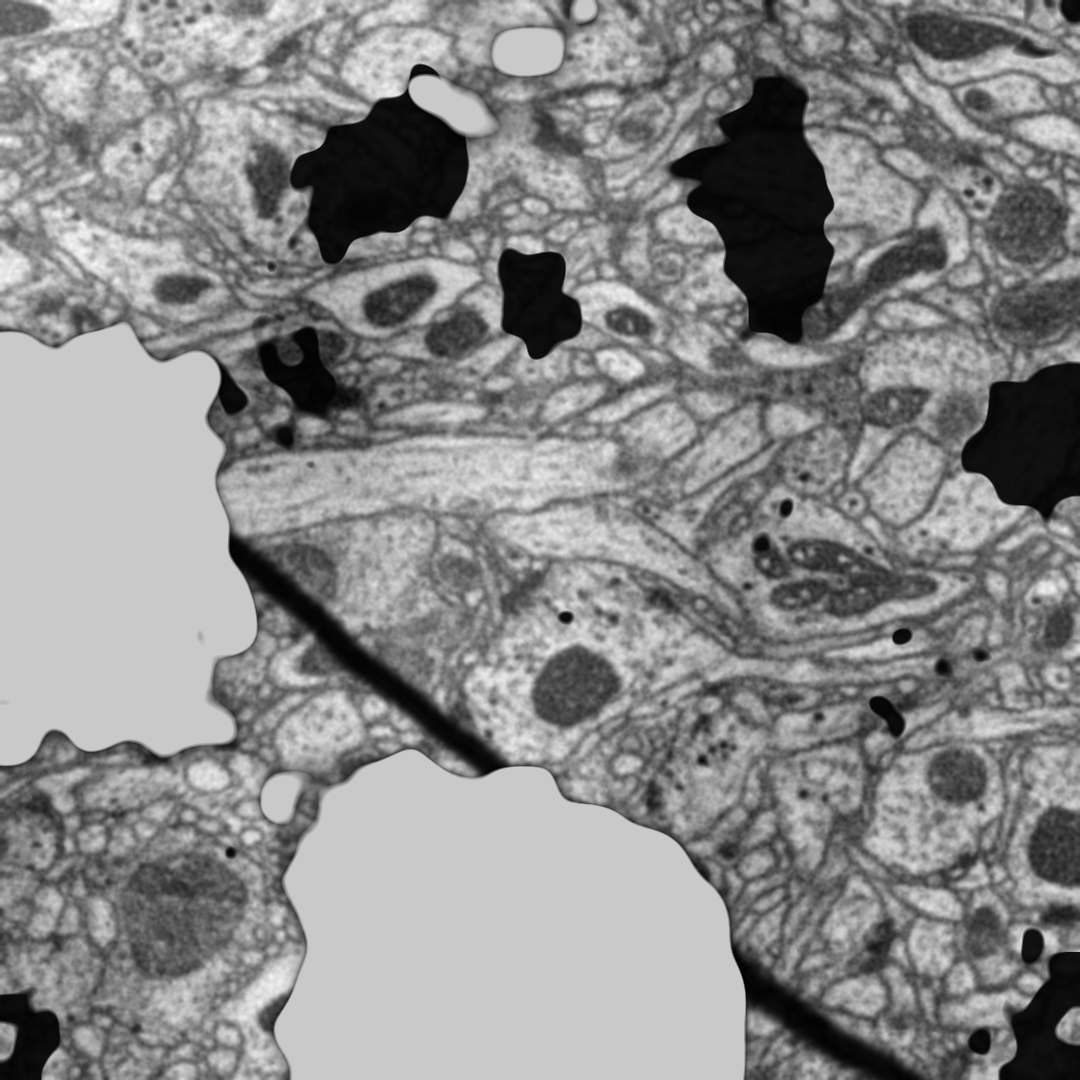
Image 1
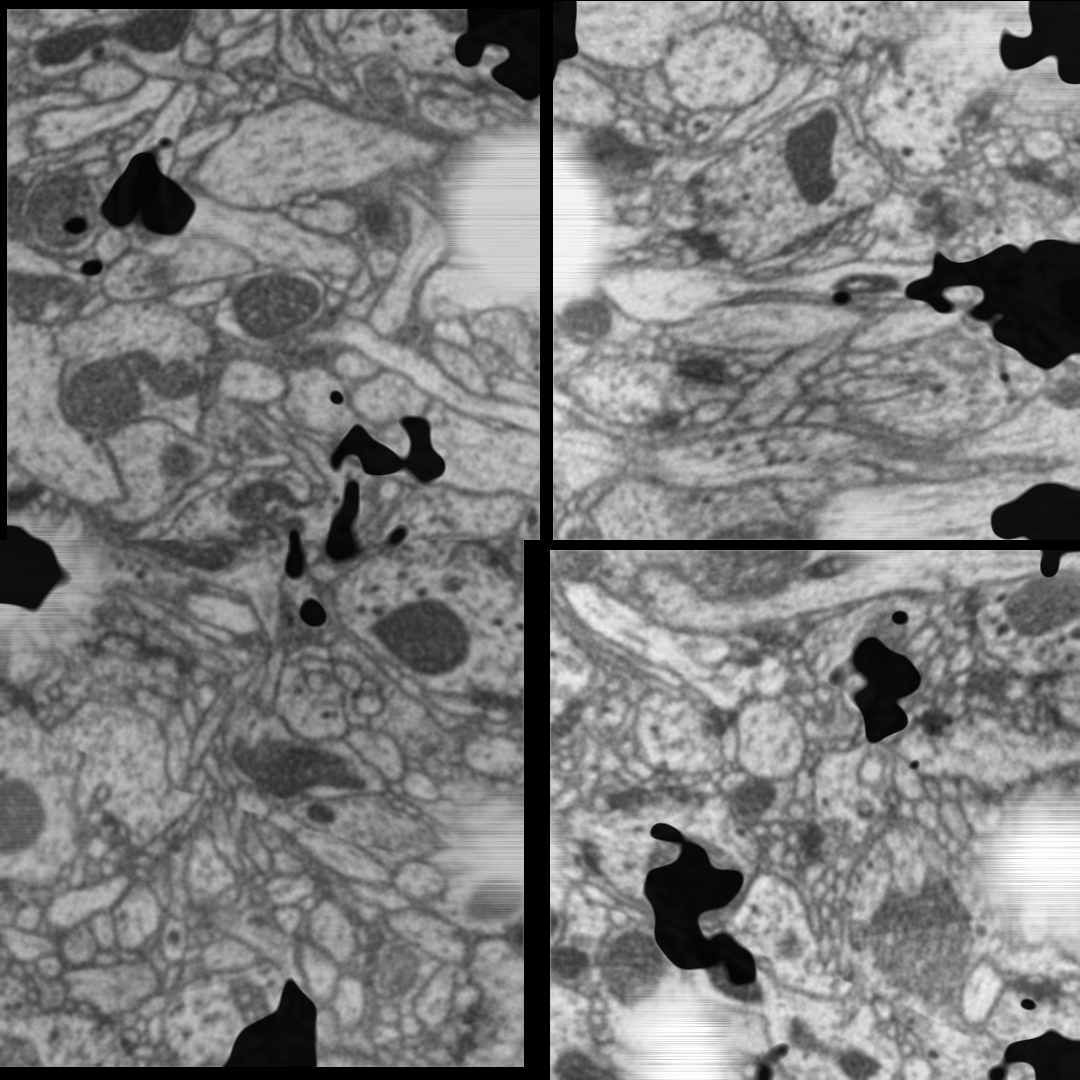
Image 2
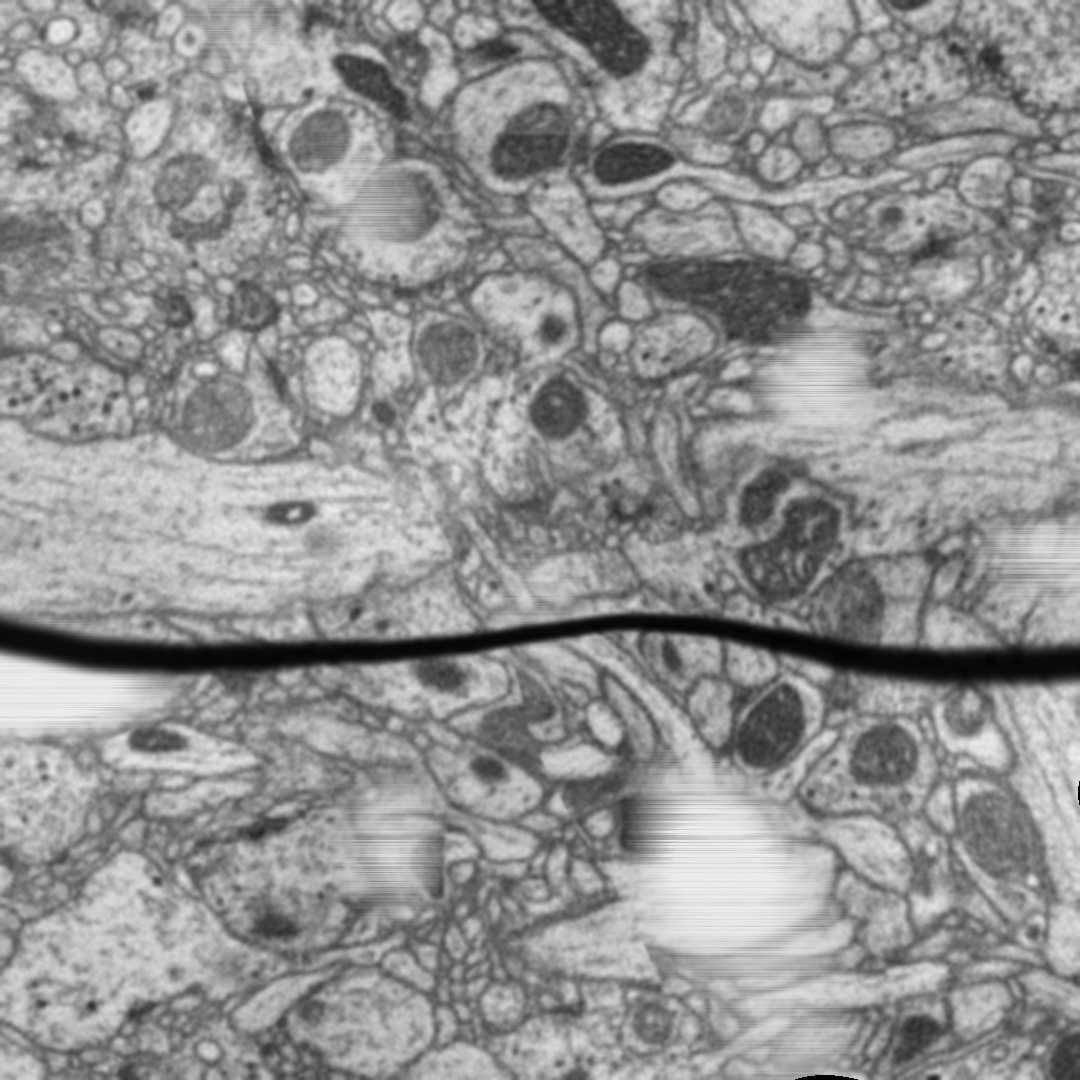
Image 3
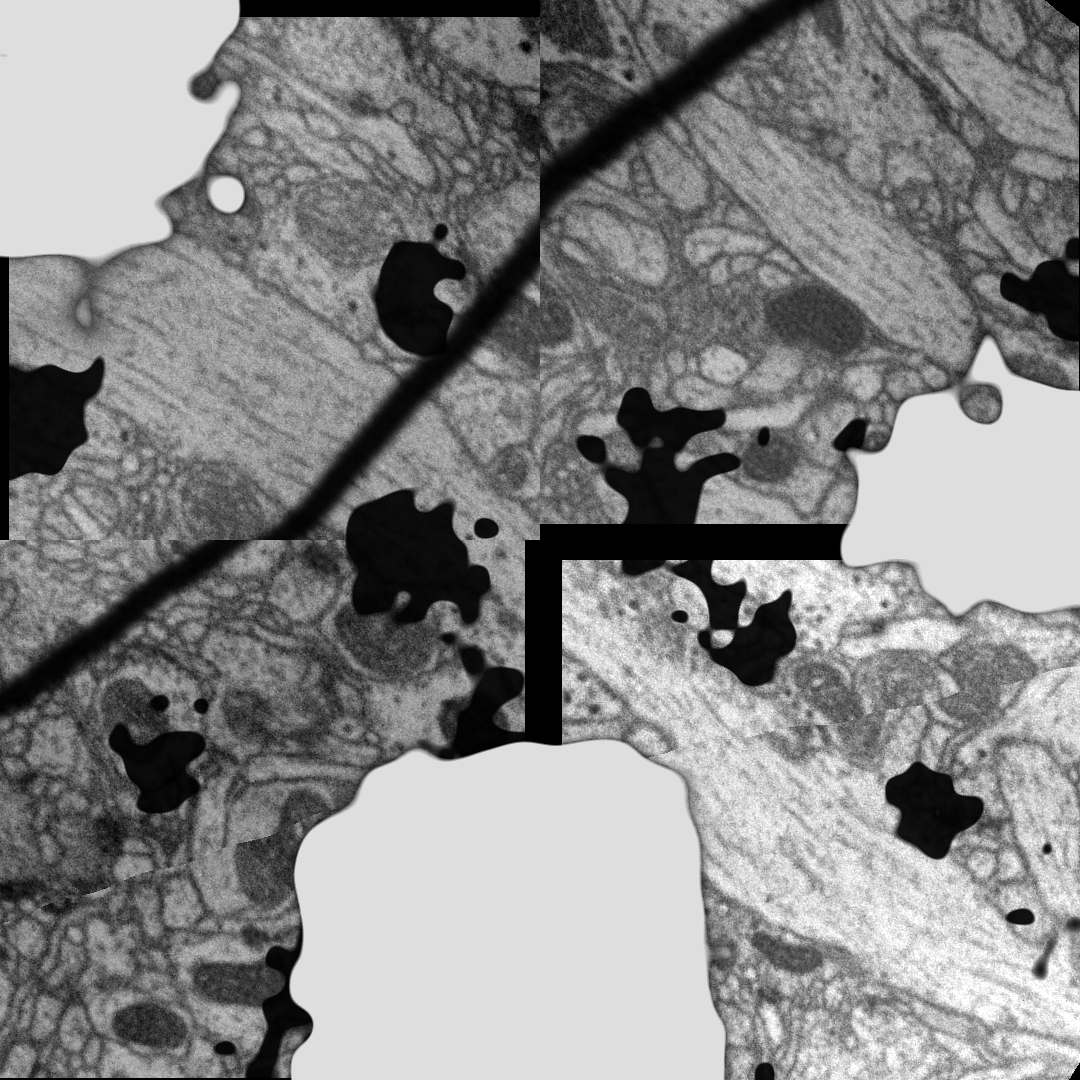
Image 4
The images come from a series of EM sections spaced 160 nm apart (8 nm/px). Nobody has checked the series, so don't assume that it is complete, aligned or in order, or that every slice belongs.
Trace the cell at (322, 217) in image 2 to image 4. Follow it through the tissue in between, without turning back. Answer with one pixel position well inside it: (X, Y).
(903, 382)

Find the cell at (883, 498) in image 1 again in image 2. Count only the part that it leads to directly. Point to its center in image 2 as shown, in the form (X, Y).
(155, 462)

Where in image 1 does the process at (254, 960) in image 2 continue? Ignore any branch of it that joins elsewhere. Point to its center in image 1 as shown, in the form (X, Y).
(863, 995)

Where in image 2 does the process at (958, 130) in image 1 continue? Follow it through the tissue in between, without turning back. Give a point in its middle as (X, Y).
(194, 51)

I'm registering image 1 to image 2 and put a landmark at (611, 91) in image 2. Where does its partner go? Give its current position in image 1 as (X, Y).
(491, 90)

